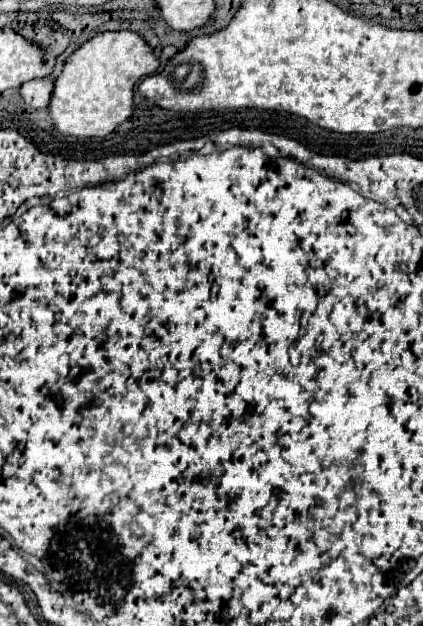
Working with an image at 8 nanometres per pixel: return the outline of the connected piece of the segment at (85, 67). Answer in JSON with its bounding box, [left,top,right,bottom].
[48,31,160,137]

